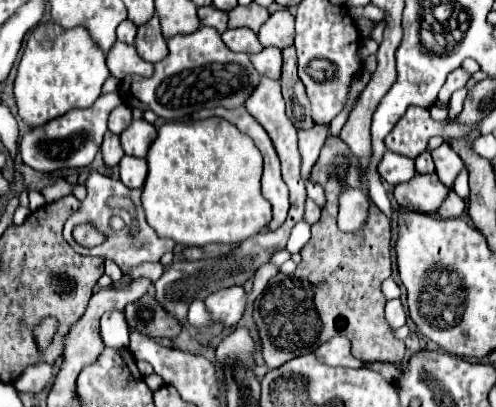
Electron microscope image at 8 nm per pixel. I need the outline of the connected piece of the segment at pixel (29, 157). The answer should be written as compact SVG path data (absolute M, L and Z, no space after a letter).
M118 92L104 94L98 98L98 102L92 108L72 110L72 112L66 112L64 116L50 120L44 126L30 128L24 136L20 136L20 142L18 142L22 162L40 172L56 172L62 168L88 166L94 160L94 156L102 144L104 132L108 130L106 120L108 120L110 110L114 110L120 104L122 104L122 98Z

